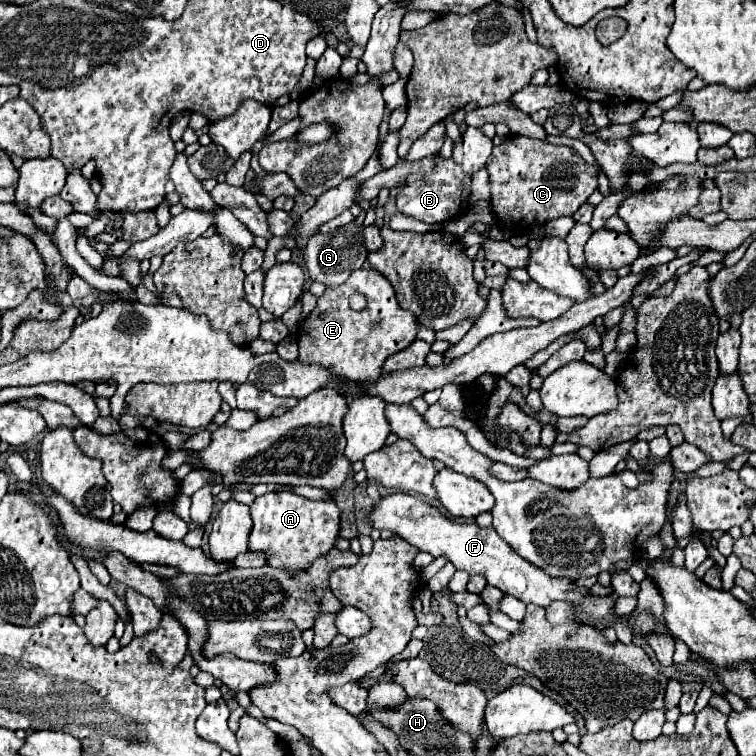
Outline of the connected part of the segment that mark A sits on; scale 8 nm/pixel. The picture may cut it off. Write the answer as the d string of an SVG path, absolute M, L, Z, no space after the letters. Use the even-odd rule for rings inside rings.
M290 491L256 497L250 511L254 527L248 549L264 551L268 555L268 565L272 567L306 569L318 555L324 555L334 547L340 529L340 509L334 501L312 501Z

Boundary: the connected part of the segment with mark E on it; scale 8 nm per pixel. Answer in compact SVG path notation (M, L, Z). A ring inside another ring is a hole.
M362 267L352 271L346 283L338 287L328 287L326 293L317 300L314 311L304 321L298 335L298 361L308 365L318 363L330 373L346 379L374 383L382 373L384 359L408 347L416 339L416 327L416 317L398 305L388 279L384 279L378 271ZM356 291L366 295L368 301L366 309L362 311L352 311L348 305L348 297Z

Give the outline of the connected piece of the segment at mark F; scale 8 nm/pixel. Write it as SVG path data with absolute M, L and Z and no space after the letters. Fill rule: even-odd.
M392 493L384 497L376 507L372 507L370 513L372 527L376 529L390 529L392 533L400 535L420 551L428 551L434 557L446 555L456 569L466 571L468 575L484 575L488 585L498 587L506 595L512 595L520 599L522 603L536 603L540 607L548 607L550 601L562 599L562 601L572 601L580 603L580 619L584 623L594 623L600 619L612 621L616 615L612 613L614 599L610 597L596 597L590 599L588 589L576 587L570 579L556 579L540 571L538 567L532 567L528 561L524 561L508 543L496 533L494 527L480 527L476 521L468 523L458 523L454 519L448 519L442 515L434 505L428 505L422 497L408 495L408 493Z

